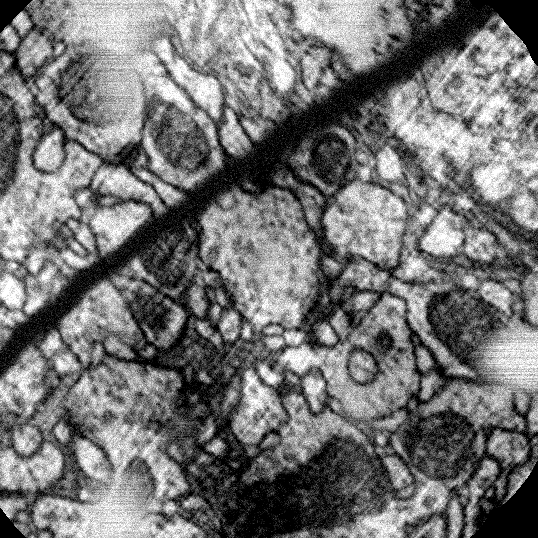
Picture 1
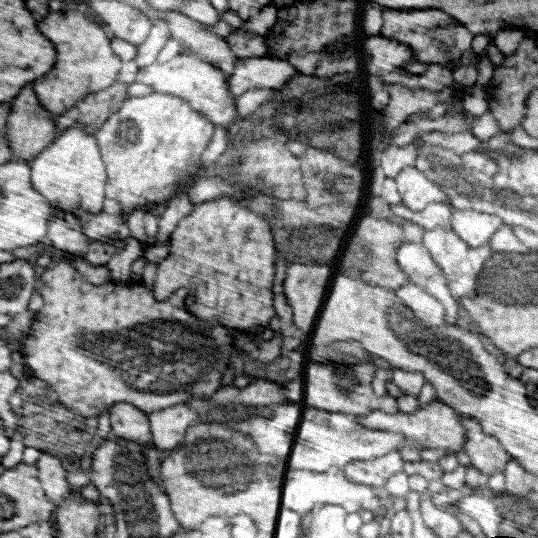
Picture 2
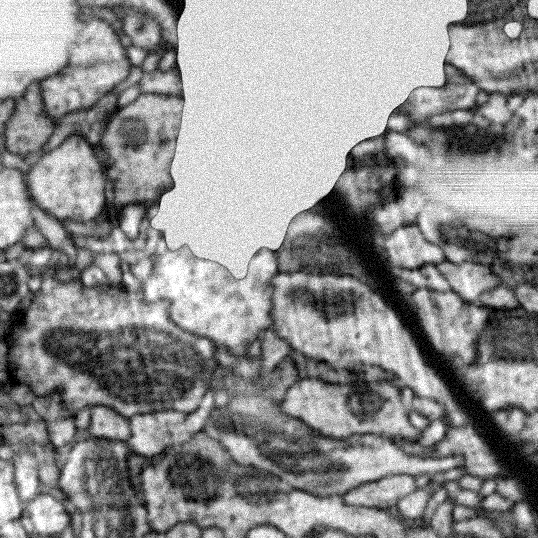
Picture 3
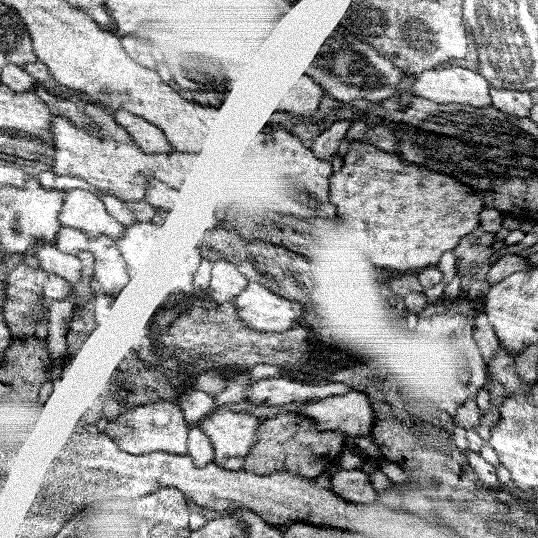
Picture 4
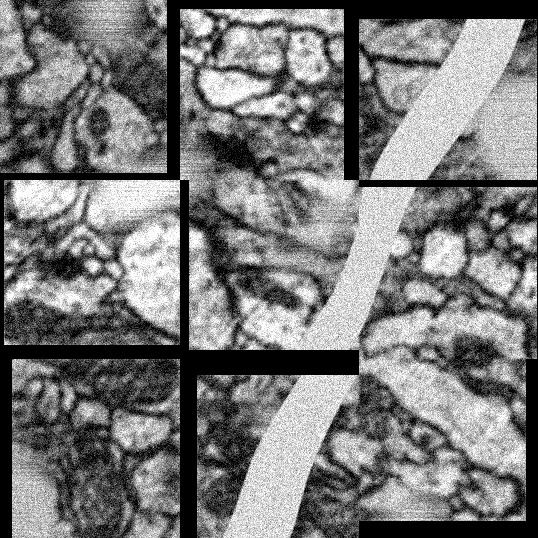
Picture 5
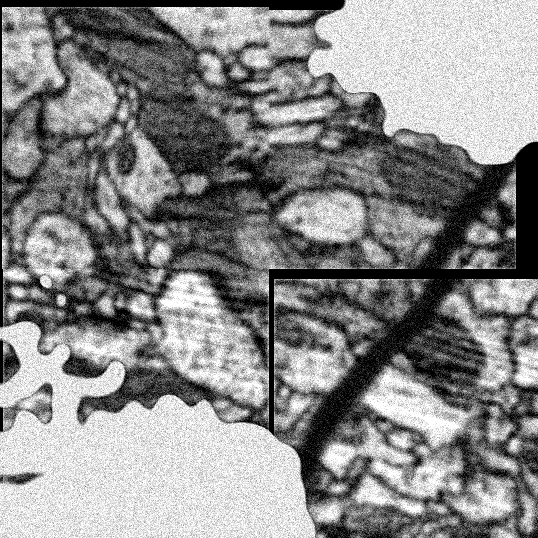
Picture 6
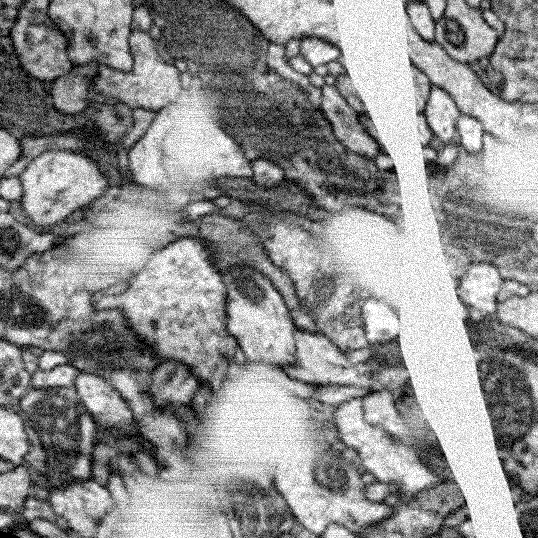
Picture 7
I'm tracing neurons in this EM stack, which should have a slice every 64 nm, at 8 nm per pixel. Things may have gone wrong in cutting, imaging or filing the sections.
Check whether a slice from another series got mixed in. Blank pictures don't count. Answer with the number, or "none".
1

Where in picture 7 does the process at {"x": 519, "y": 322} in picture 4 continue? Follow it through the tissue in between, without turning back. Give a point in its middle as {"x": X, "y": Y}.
{"x": 62, "y": 181}

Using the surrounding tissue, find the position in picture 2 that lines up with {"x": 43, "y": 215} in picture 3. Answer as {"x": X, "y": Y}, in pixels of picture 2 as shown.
{"x": 49, "y": 215}

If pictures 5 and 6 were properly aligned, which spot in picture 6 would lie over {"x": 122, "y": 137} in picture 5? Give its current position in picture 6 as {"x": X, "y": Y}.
{"x": 144, "y": 180}

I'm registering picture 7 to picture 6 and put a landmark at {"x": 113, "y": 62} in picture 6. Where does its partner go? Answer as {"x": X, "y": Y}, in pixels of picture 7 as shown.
{"x": 180, "y": 52}

